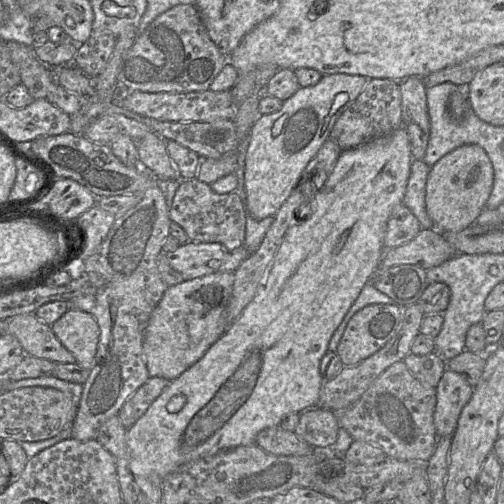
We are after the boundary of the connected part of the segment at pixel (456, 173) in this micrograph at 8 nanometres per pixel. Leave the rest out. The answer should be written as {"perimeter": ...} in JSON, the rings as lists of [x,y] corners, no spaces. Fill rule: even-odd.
{"perimeter":[[[477,144],[462,145],[439,159],[427,176],[428,216],[442,233],[458,232],[475,224],[493,188],[494,170],[486,151]]]}

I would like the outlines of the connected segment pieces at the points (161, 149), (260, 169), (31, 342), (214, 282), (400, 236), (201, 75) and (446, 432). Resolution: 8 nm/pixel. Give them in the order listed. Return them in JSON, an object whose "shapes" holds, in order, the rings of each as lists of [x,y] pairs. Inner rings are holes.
{"shapes":[[[[148,133],[138,142],[141,166],[150,171],[159,182],[179,178],[177,168],[171,160],[166,141],[155,133]]],[[[324,75],[314,86],[299,87],[275,113],[262,115],[254,124],[244,160],[246,209],[256,220],[274,216],[299,183],[308,163],[316,156],[341,114],[356,100],[368,79],[361,75]]],[[[19,314],[6,320],[6,333],[14,335],[26,355],[54,363],[76,363],[73,354],[57,339],[48,325],[35,314]]],[[[216,272],[166,289],[151,313],[144,332],[143,357],[151,377],[168,381],[176,379],[225,333],[225,309],[234,279],[234,272]]],[[[398,204],[392,211],[384,237],[385,250],[400,246],[415,238],[422,227],[418,219],[403,204]]],[[[179,4],[158,15],[136,37],[118,74],[119,83],[131,91],[190,93],[209,90],[228,63],[209,37],[194,4]]],[[[446,368],[436,387],[434,425],[438,437],[452,436],[473,387],[458,373]]]]}

